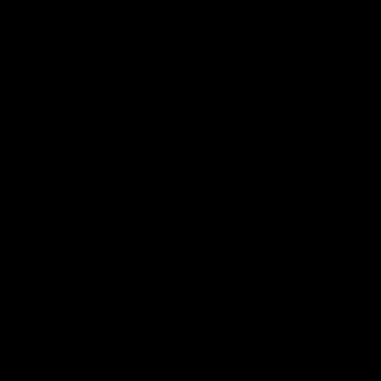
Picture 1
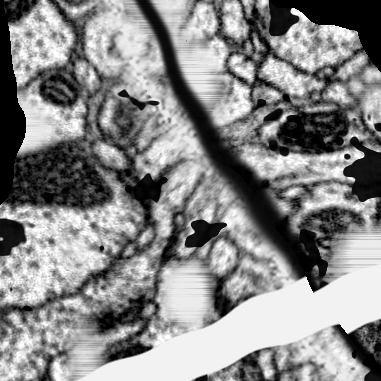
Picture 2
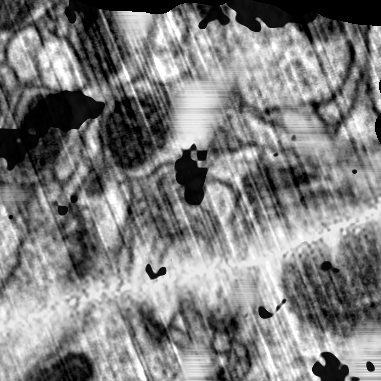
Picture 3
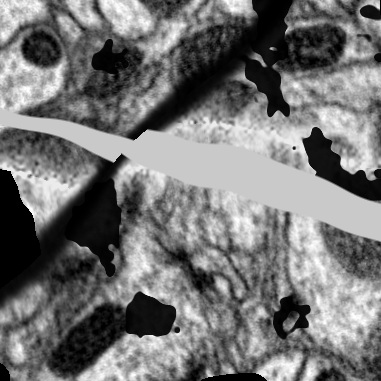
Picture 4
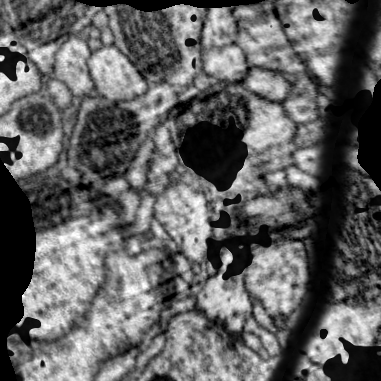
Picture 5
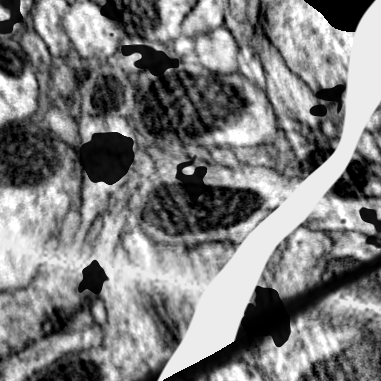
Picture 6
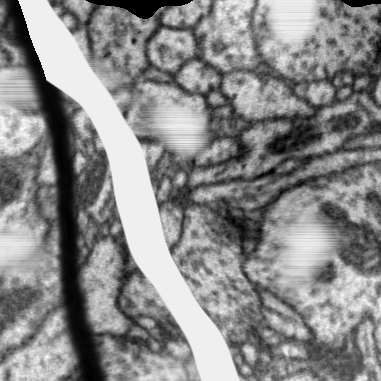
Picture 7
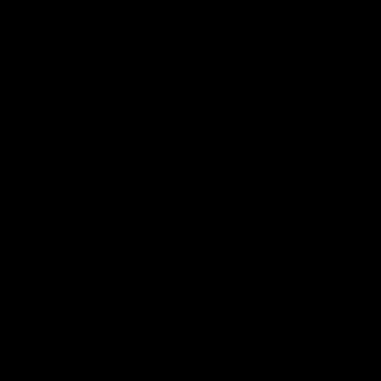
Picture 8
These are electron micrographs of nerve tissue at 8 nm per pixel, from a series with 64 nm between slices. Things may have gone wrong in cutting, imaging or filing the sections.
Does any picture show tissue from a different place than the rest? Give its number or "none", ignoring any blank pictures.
none

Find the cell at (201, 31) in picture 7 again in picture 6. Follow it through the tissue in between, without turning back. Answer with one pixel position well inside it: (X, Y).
(239, 5)

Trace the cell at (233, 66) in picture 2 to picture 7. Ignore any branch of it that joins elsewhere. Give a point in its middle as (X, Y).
(194, 75)

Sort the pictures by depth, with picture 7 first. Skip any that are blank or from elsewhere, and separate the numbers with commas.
7, 3, 5, 4, 2, 6

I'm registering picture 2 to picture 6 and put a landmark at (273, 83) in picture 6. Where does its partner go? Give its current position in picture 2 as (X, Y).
(265, 74)

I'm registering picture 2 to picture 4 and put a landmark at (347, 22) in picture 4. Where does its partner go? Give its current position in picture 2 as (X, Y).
(354, 108)

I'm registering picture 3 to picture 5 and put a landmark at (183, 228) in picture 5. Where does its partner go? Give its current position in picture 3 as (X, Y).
(97, 223)

